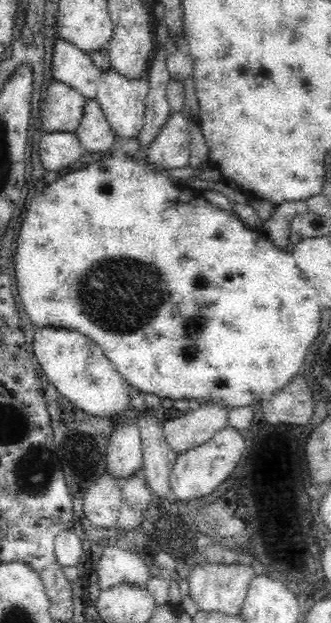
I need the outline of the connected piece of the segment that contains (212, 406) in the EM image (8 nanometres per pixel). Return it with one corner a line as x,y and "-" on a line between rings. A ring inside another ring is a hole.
205,401
195,404
184,415
162,424
165,439
174,454
183,453
210,440
215,433
228,426
227,411
222,403

